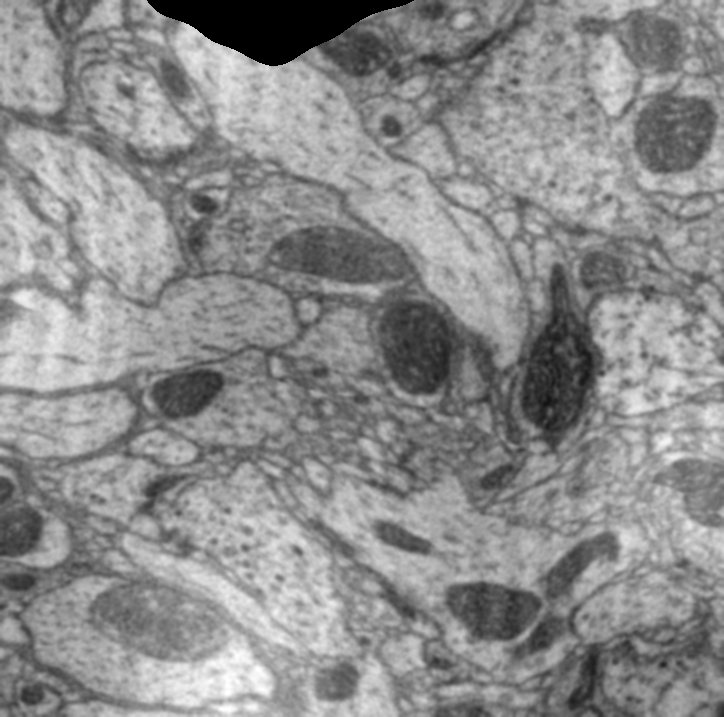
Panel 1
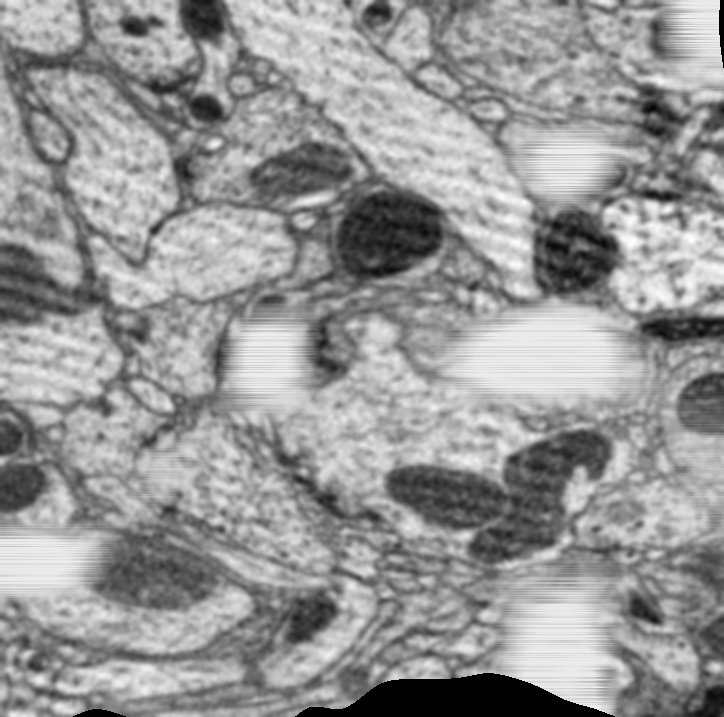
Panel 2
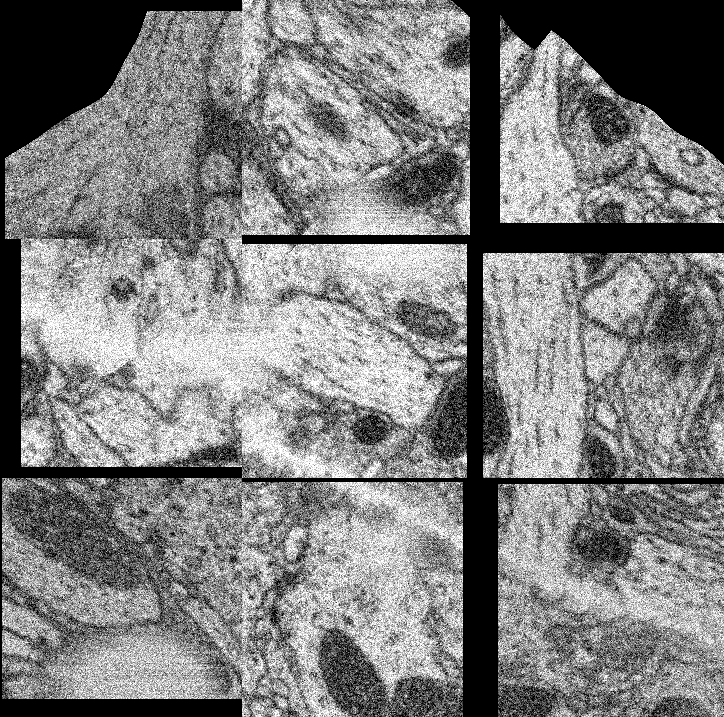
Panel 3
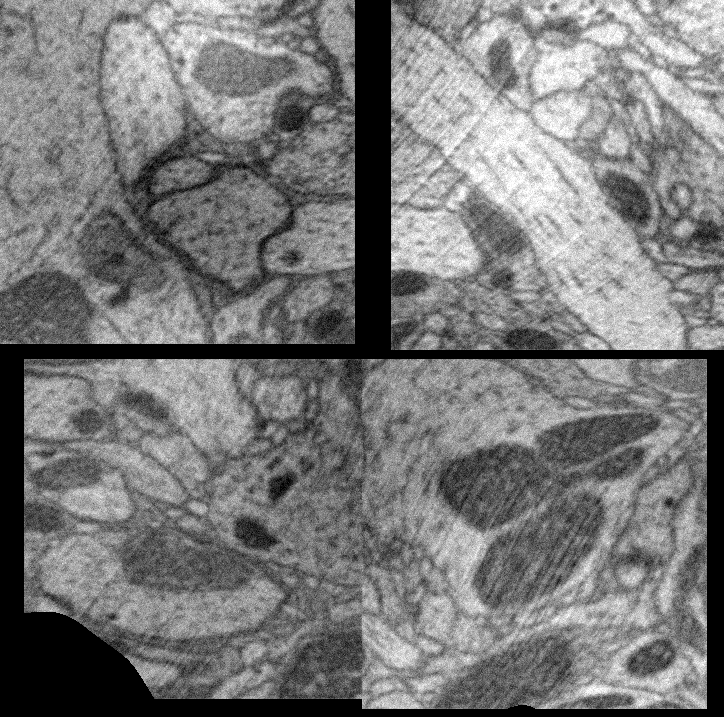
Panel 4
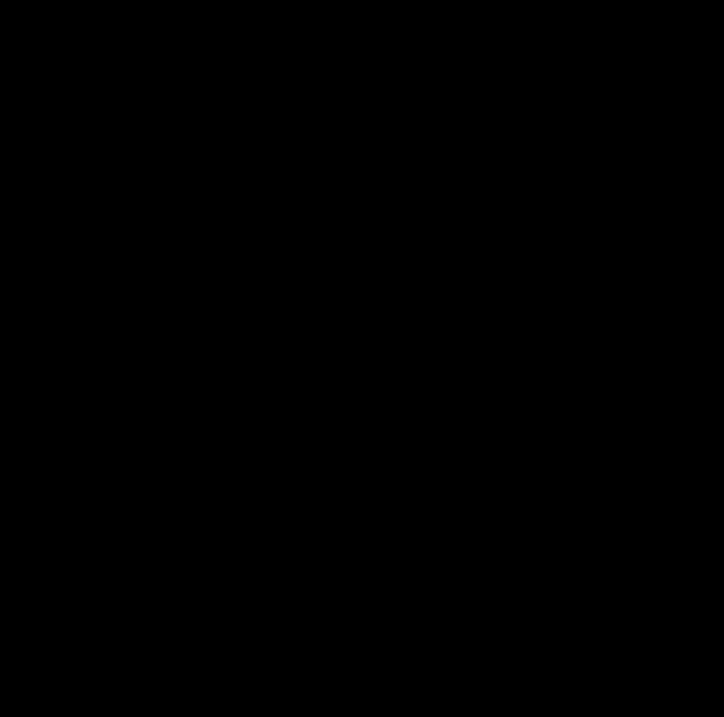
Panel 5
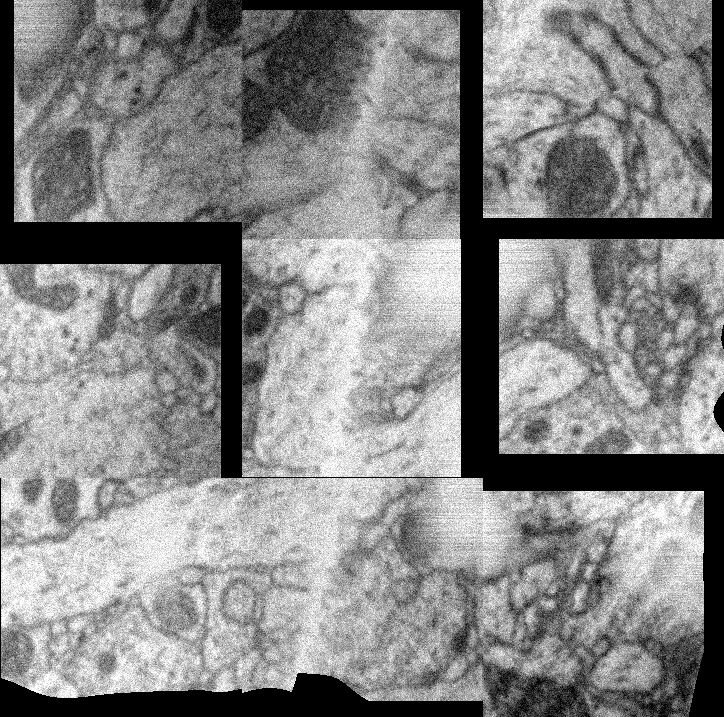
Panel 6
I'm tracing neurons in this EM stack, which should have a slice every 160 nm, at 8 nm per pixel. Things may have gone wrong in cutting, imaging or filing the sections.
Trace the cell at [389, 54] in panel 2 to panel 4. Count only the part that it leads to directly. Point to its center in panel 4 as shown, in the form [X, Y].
[555, 69]

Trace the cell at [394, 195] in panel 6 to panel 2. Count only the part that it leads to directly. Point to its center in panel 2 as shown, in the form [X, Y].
[51, 139]

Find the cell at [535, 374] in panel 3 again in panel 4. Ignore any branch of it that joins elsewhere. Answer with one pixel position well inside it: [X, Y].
[608, 282]

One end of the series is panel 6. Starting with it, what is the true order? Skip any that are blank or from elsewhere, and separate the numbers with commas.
6, 4, 3, 2, 1

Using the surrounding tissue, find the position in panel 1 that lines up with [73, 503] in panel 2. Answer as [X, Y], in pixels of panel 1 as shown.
[70, 551]

